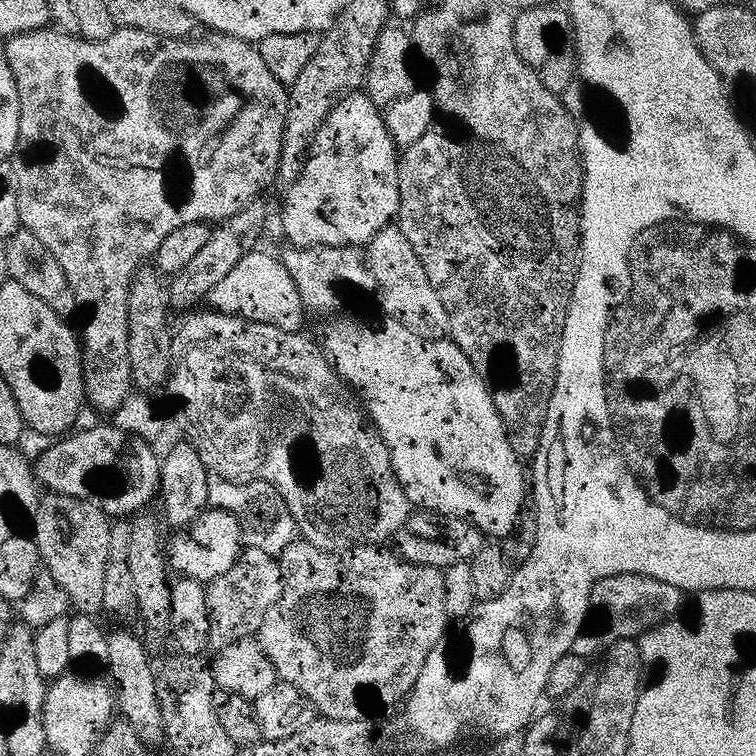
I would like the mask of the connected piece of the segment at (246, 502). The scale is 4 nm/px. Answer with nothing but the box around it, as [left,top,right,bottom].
[208,472,298,557]

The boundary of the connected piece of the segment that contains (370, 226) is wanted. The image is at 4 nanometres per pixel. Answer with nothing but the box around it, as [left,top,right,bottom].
[284,90,400,248]

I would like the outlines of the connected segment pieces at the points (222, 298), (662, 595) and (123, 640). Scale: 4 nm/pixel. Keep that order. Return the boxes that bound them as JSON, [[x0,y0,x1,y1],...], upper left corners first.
[[207,251,306,332],[590,574,686,638],[106,626,164,746]]

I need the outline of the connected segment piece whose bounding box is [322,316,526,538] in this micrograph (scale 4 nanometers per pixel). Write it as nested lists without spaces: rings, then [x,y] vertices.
[[[340,316],[325,326],[322,347],[341,380],[354,389],[355,395],[362,401],[367,419],[371,420],[372,425],[378,430],[378,434],[386,442],[386,446],[390,450],[390,462],[394,466],[394,474],[404,488],[409,505],[420,510],[437,512],[443,516],[462,518],[474,525],[488,538],[510,535],[516,528],[516,519],[519,518],[520,511],[524,508],[524,500],[526,504],[526,468],[525,465],[524,468],[520,465],[523,464],[521,457],[516,456],[514,450],[510,450],[508,431],[494,406],[492,389],[488,381],[480,377],[478,370],[474,370],[470,358],[466,358],[466,354],[462,354],[462,350],[451,338],[431,340],[425,336],[414,334],[414,330],[402,326],[394,319],[384,318],[381,321],[381,324],[367,324],[366,321],[355,320],[352,316]]]

